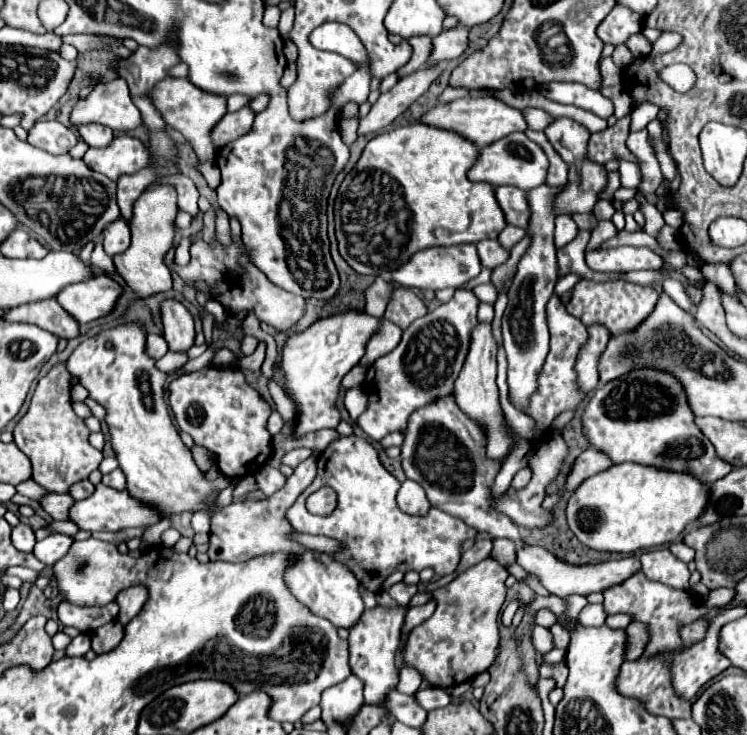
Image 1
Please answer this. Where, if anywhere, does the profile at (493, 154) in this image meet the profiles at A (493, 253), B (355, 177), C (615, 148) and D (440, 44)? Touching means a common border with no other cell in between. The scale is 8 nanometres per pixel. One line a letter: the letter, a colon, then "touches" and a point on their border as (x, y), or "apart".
A: apart
B: touches (477, 181)
C: apart
D: apart

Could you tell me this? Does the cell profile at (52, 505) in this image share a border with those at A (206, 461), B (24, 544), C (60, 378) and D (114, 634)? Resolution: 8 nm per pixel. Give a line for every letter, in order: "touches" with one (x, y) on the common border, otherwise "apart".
A: apart
B: apart
C: touches (58, 492)
D: apart

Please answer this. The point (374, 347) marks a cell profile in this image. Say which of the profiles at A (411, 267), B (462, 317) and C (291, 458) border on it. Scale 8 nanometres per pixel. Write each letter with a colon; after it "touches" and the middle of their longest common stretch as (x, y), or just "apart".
A: apart
B: touches (386, 354)
C: apart

